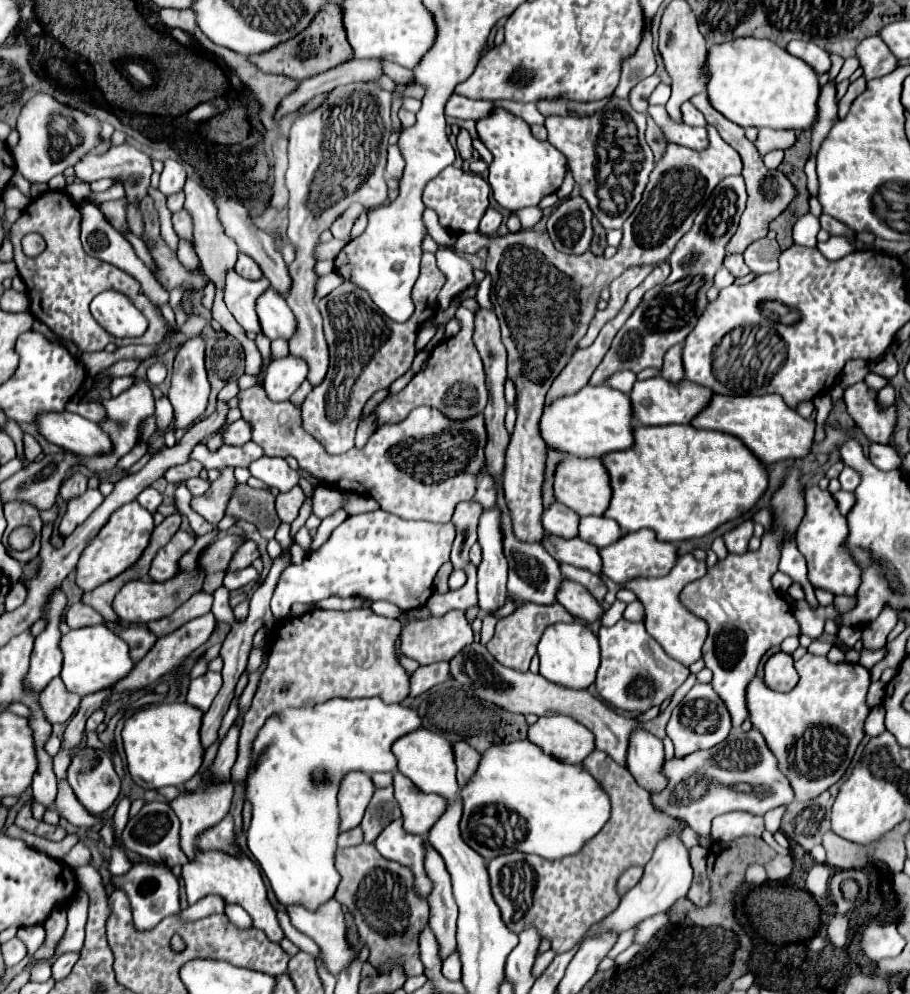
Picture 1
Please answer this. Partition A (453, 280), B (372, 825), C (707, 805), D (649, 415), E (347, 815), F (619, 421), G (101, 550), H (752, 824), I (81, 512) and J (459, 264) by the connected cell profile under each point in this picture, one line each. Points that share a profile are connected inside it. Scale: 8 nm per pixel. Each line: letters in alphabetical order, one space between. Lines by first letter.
A J
B
C
D
E
F
G
H
I

